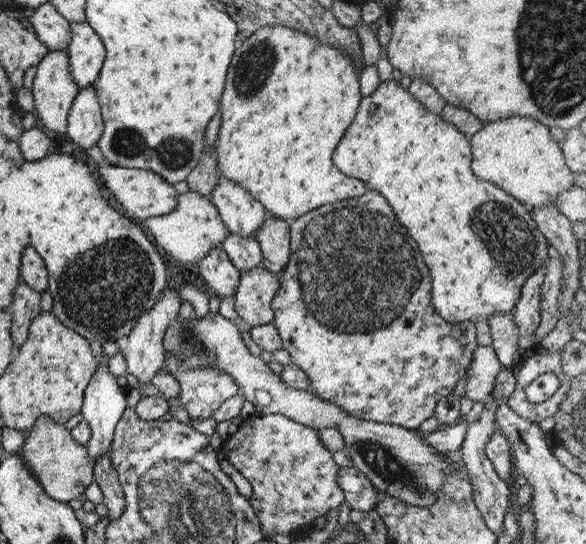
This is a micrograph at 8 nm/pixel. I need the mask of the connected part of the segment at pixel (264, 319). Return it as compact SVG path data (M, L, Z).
M261 265L239 273L239 283L233 293L235 313L251 328L269 324L274 320L270 301L279 286L278 277Z

